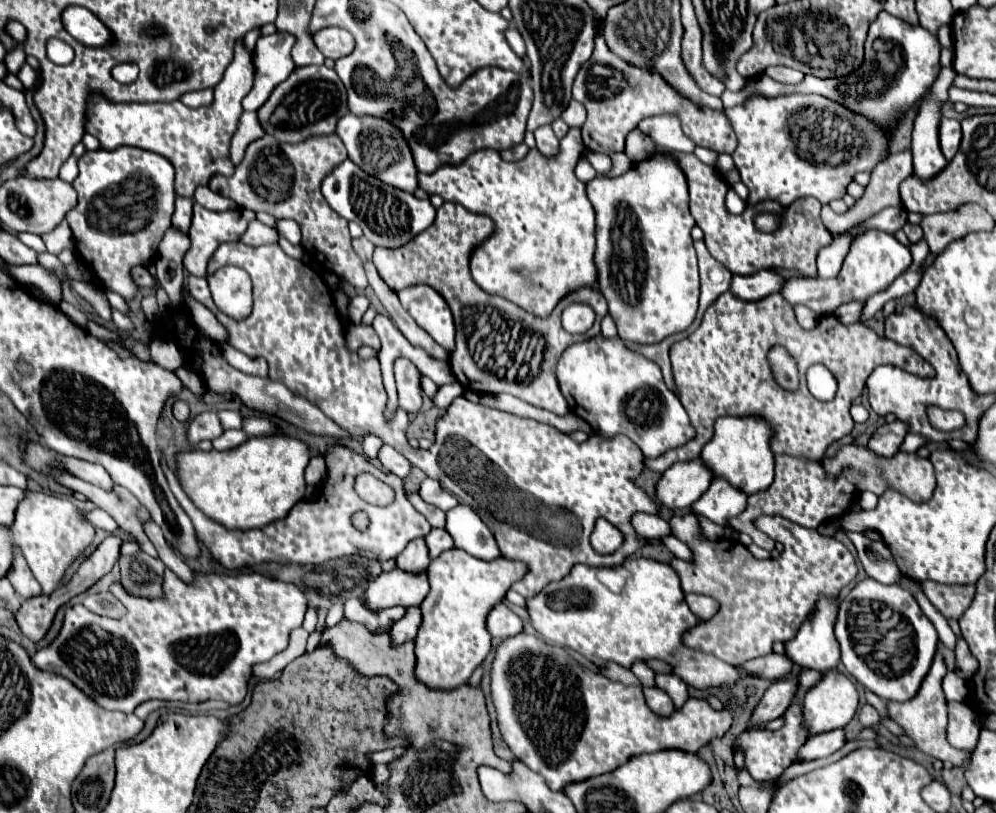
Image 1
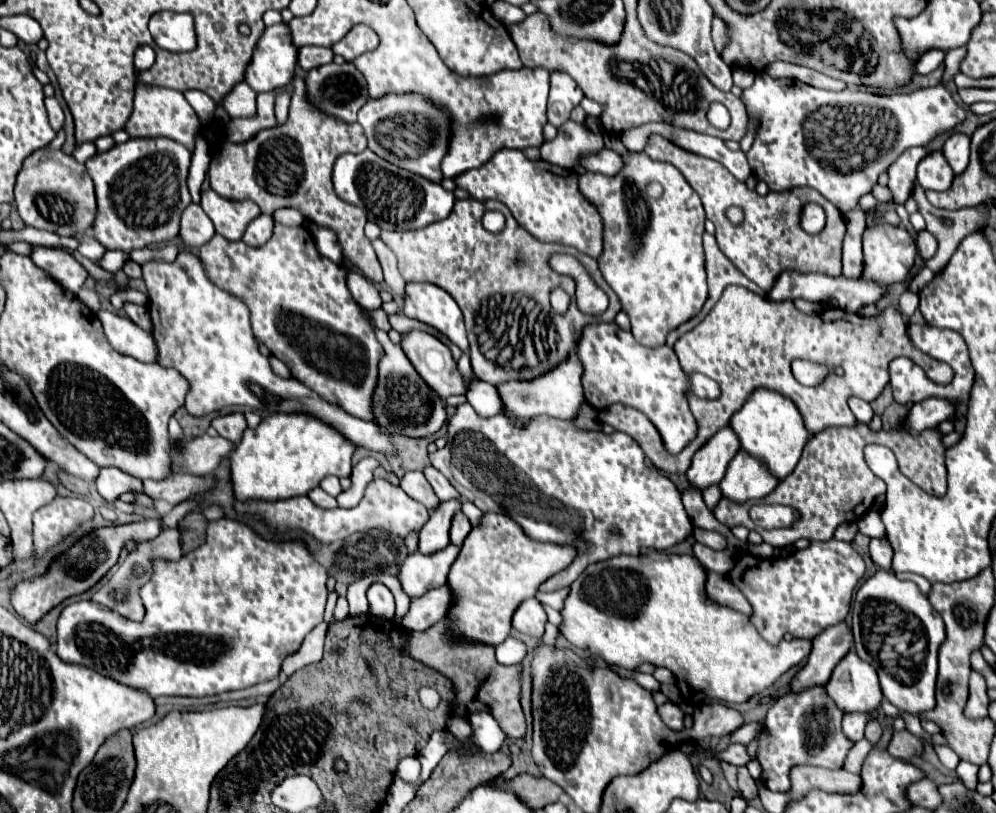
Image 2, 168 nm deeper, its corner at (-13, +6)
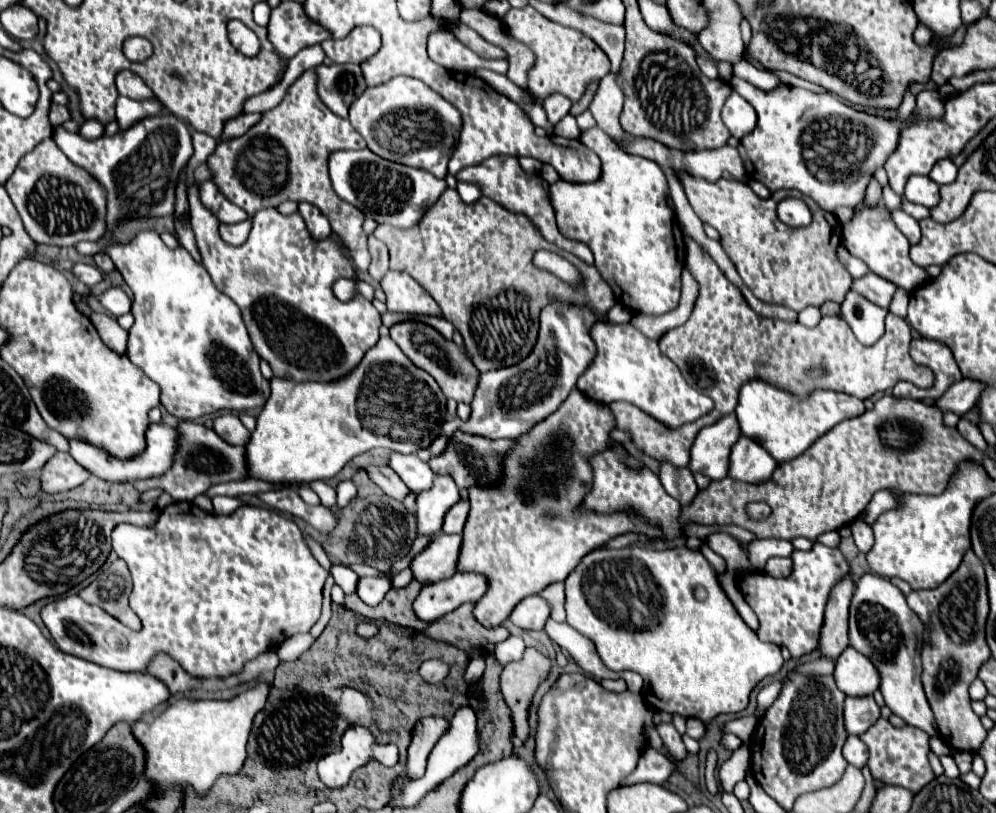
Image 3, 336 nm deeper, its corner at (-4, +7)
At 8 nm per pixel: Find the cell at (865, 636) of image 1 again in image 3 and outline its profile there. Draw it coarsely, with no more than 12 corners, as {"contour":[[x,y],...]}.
{"contour":[[871,572],[849,640],[875,664],[891,712],[935,736],[921,684],[923,630],[903,592]]}

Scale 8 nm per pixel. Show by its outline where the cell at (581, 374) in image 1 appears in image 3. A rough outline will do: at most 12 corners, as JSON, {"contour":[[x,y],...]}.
{"contour":[[595,322],[577,380],[599,404],[635,404],[675,430],[711,412],[657,340]]}

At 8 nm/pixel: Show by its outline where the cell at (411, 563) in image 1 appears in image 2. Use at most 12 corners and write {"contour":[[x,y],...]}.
{"contour":[[458,499],[442,501],[420,529],[420,553],[450,543],[448,531]]}

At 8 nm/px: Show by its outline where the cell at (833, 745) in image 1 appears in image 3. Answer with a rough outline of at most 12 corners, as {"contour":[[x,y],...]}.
{"contour":[[873,696],[845,698],[845,728],[865,732],[877,718]]}

